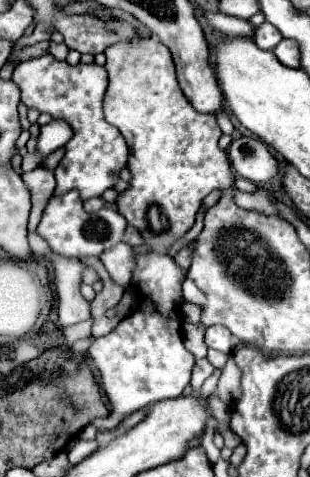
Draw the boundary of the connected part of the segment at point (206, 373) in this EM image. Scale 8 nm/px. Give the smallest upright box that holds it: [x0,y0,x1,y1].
[192,359,214,391]

